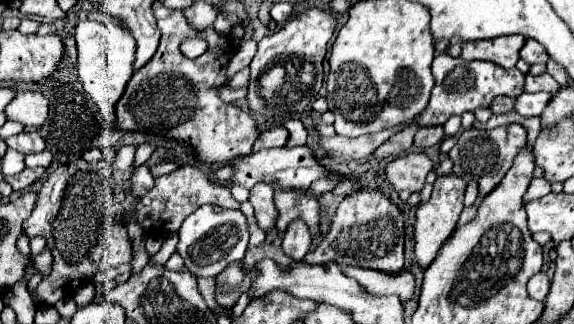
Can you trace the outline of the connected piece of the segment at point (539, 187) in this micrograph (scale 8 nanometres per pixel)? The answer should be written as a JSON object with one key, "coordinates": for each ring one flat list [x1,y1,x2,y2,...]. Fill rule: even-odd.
{"coordinates":[[532,179,528,191,526,191,526,199,524,201,530,201,530,199,538,199,538,197,544,197,550,193,550,183,546,183,546,179]]}

